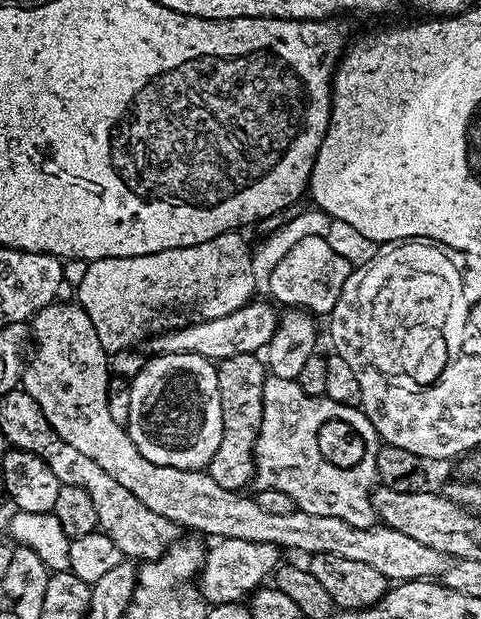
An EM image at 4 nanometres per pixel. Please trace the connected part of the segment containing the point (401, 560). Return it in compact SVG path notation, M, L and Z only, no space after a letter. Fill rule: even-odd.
M63 300L55 301L53 304L49 306L45 306L42 310L39 310L37 314L34 315L32 319L32 338L34 341L34 338L36 341L38 341L38 347L34 350L34 355L29 355L28 361L25 363L24 369L22 371L22 380L20 383L21 389L25 390L27 394L30 394L32 396L32 400L36 400L36 404L40 404L40 412L44 412L44 416L48 420L48 424L52 424L52 428L55 430L57 434L59 434L60 437L62 437L64 440L68 440L68 444L72 444L72 448L76 448L79 452L84 452L84 456L89 456L91 460L96 460L96 464L100 464L100 468L104 468L104 472L108 472L108 476L112 476L112 480L116 480L119 482L119 484L124 484L124 488L128 488L128 492L132 492L132 496L136 496L136 500L140 500L140 504L144 504L144 508L152 508L152 512L160 512L160 516L164 516L168 520L172 520L179 526L179 528L185 528L186 526L190 530L199 530L202 534L214 534L213 537L215 539L220 538L243 538L244 540L256 540L257 542L268 542L270 544L276 544L279 548L281 548L283 551L286 550L303 550L304 553L306 553L306 556L313 556L315 554L331 554L332 556L345 556L348 560L360 560L360 564L369 564L371 568L376 568L376 572L380 572L383 576L386 577L388 580L397 580L398 582L413 582L415 580L434 580L437 579L439 576L445 575L446 568L448 565L448 559L446 555L441 554L440 552L436 552L436 548L427 548L426 545L420 544L416 540L412 540L412 536L404 536L404 532L396 532L392 528L388 528L387 526L383 526L381 524L375 525L373 528L369 530L365 530L364 528L356 528L352 524L348 524L344 520L340 520L336 516L312 516L308 512L304 512L300 509L295 509L292 512L288 512L288 516L276 516L272 512L267 512L264 508L260 508L260 504L258 503L257 497L250 496L250 498L242 498L246 496L239 496L235 491L233 490L225 490L224 488L220 488L220 484L216 484L216 480L212 480L212 476L207 472L206 470L181 470L180 468L168 468L167 466L161 466L160 464L152 464L152 460L144 460L144 456L140 456L140 448L136 448L136 444L132 444L132 440L130 439L130 435L126 433L125 429L123 429L121 426L117 425L115 421L111 419L111 413L108 412L108 390L109 390L109 382L112 377L112 371L110 371L110 366L108 363L106 363L106 357L108 357L108 351L105 346L102 346L100 344L100 336L96 336L96 328L92 324L92 320L88 316L88 312L84 312L84 308L82 306L79 306L77 301L70 300L70 302L62 302Z

